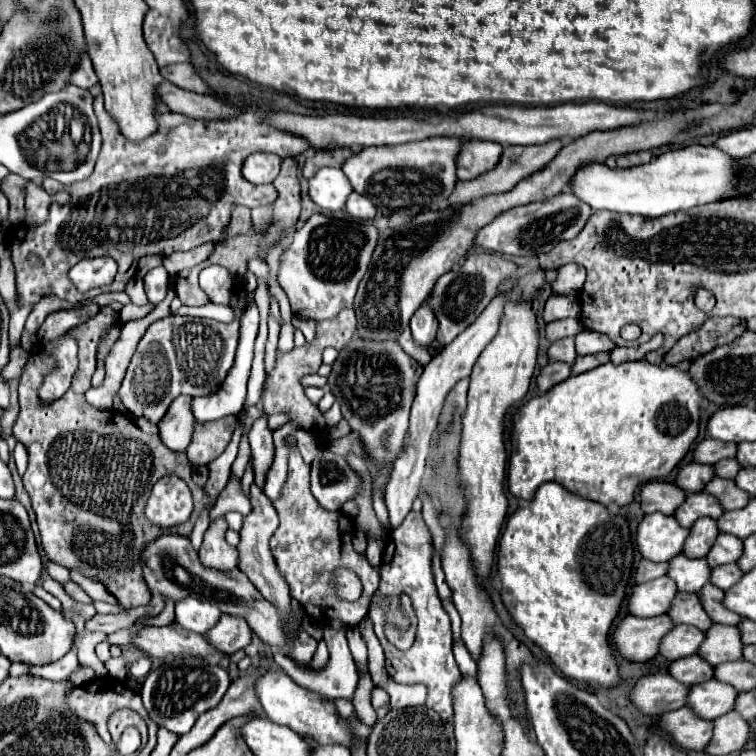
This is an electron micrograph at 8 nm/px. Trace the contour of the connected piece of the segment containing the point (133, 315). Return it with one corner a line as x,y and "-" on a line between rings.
150,302
144,306
137,306
135,304
130,303
128,305
123,306
121,311
119,312
119,315
125,321
141,319
147,314
149,314
154,309
154,307
155,305

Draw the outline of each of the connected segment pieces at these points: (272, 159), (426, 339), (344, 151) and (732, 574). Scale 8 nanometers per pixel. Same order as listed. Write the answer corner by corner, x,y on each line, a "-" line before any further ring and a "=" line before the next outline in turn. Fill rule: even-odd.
255,152
247,156
243,162
243,176
251,184
269,184
277,178
281,168
281,158
277,154
267,152
=
421,306
419,312
415,312
415,316
411,318
411,330
417,346
423,346
423,348
431,346
437,332
437,324
435,324
435,316
431,316
431,308
=
335,148
335,150
321,150
315,154
309,154
309,158
305,160
303,166
303,176
305,178
313,178
315,172
323,166
333,166
333,168
341,168
343,162
353,154
351,148
=
721,564
721,566
711,568
711,584
715,584
721,590
731,588
741,576
743,572
739,570
737,564

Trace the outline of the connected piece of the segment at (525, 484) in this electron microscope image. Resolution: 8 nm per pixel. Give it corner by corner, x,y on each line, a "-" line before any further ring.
637,360
637,362
623,362
619,366
607,362
607,364
601,364
599,368
593,368
591,372
583,372
583,374
577,374
577,376
571,376
569,380
563,380
561,384
555,384
555,388
547,390
543,396
535,396
531,398
529,402
525,402
515,414
513,414
513,452
511,452
511,458
509,458
509,476
507,476
507,482
509,482
509,492
517,498
523,498
523,500
531,500
535,490
545,484
545,482
557,482
561,486
565,486
569,492
581,496
581,498
587,498
587,500
593,500
593,502
599,502
603,506
607,504
617,504
617,506
625,506
629,502
633,502
633,496
635,496
635,490
649,482
649,480
655,480
655,478
665,478
679,462
681,458
687,454
687,450
691,448
693,440
697,438
697,426
699,426
699,402
701,402
701,396
699,396
699,390
695,388
695,382
691,380
691,376
687,376
687,372
683,372
681,368
677,366
667,366
667,364
659,364
659,366
653,366
653,364
645,364
645,360

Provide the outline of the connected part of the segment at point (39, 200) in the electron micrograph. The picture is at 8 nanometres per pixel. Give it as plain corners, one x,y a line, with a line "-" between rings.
29,182
27,184
27,198
25,198
25,210
27,210
25,224
27,226
43,224
47,220
51,202
53,202
53,198
39,184

